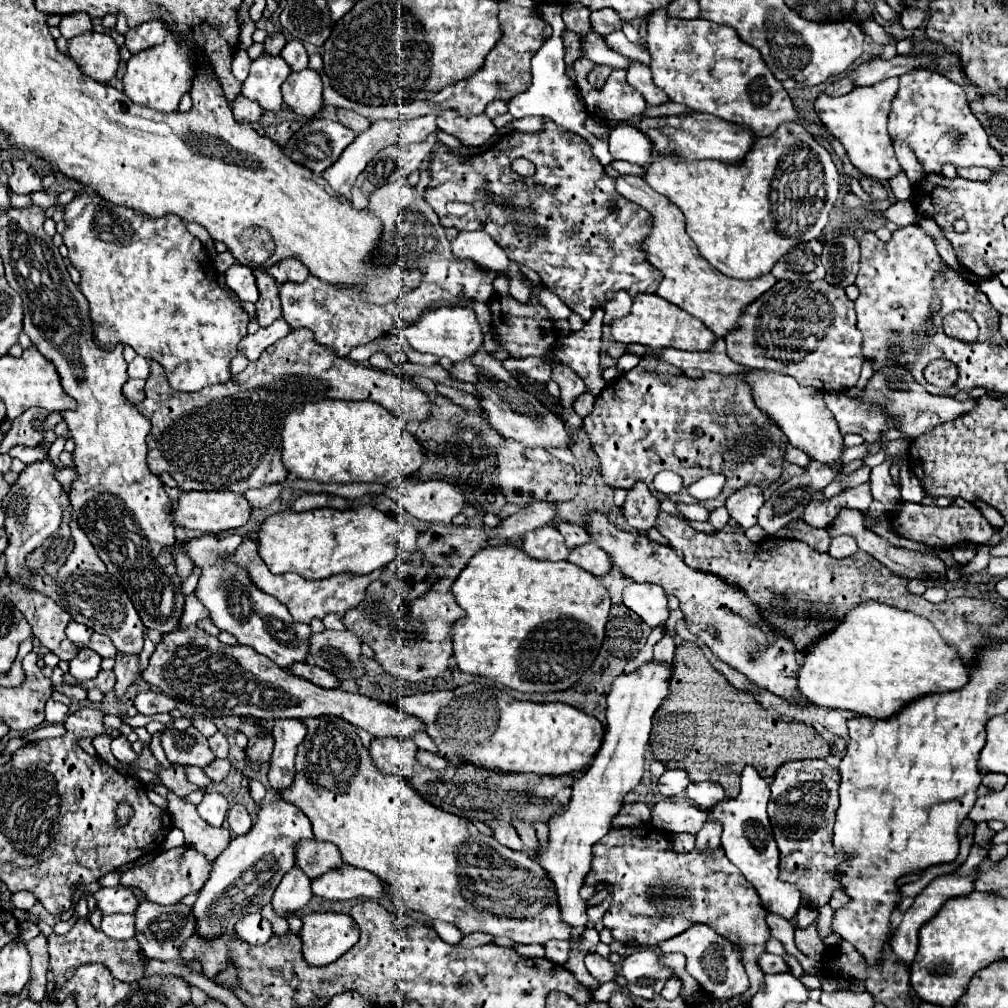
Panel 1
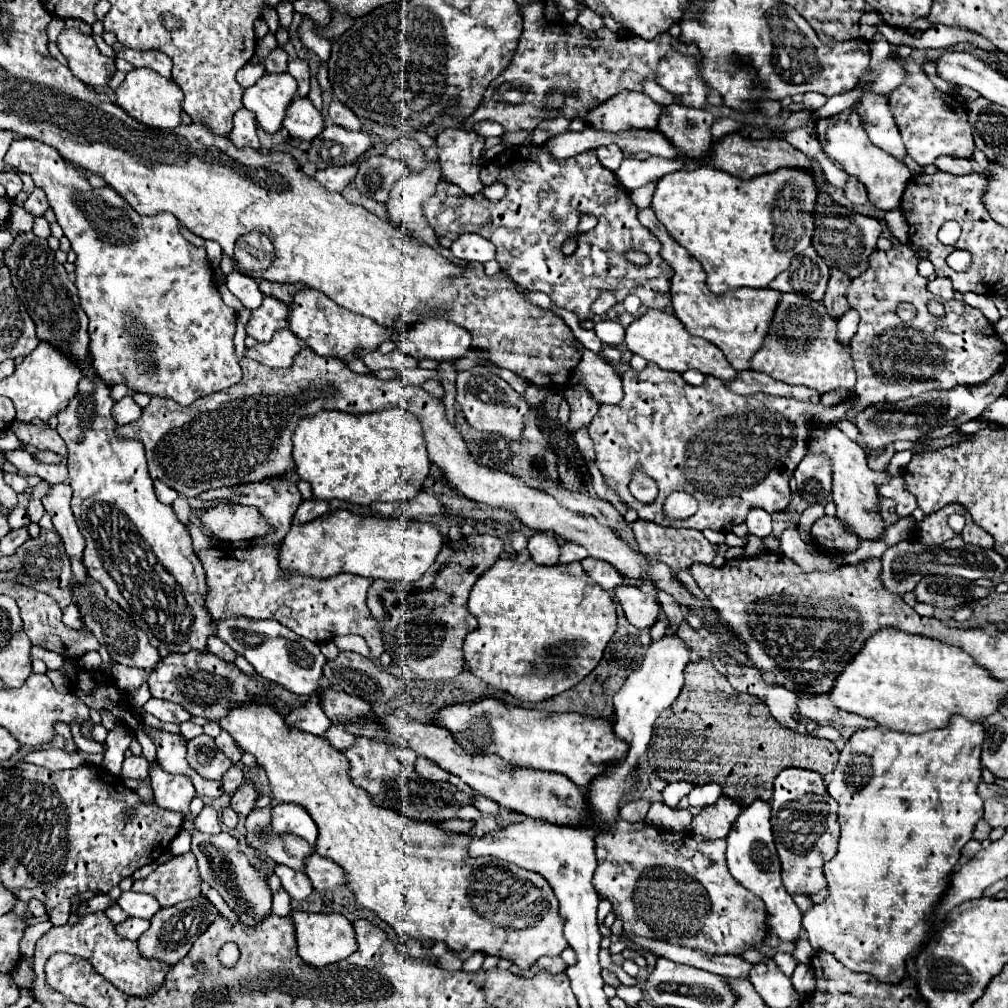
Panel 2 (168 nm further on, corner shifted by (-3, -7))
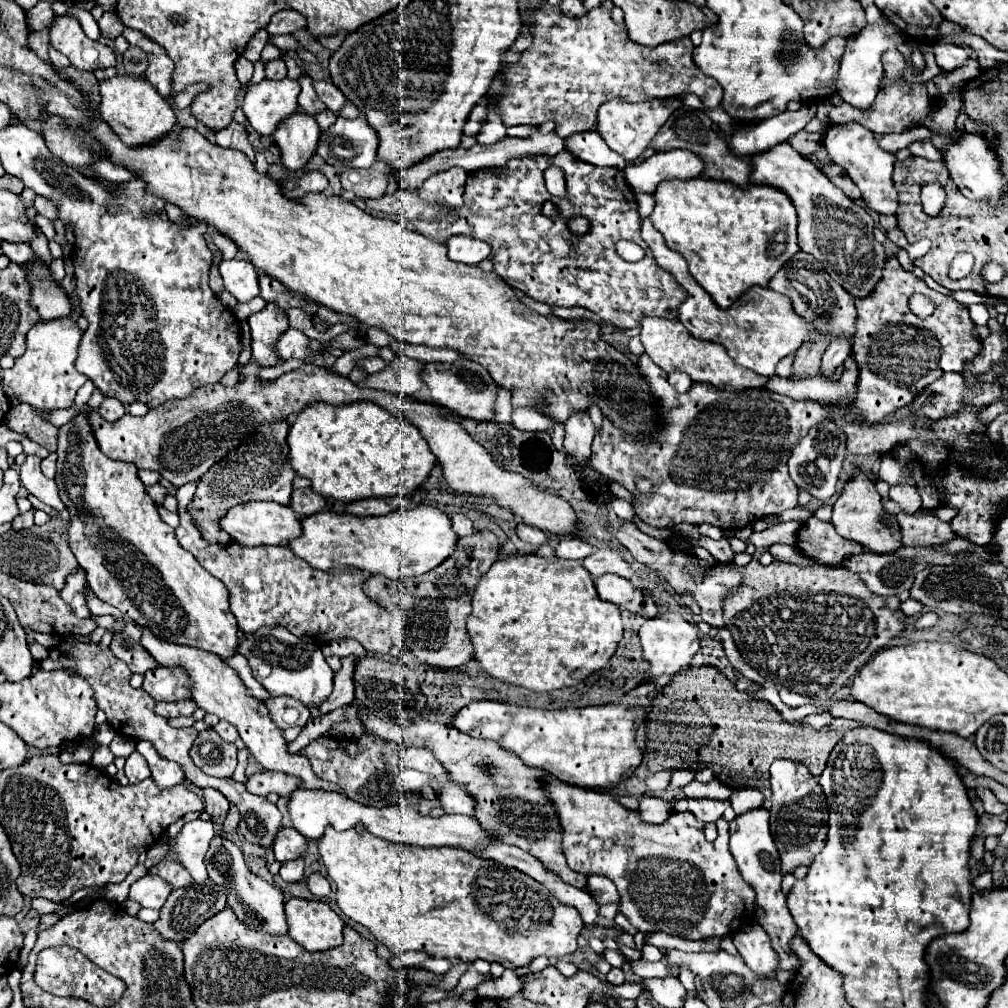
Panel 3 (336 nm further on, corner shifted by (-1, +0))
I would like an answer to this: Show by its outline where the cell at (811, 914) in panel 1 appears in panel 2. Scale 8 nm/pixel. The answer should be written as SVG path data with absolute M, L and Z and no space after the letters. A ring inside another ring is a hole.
M954 715L952 721L946 727L932 729L932 731L926 731L922 735L910 735L910 733L890 731L890 729L884 729L884 727L872 727L872 729L858 729L848 739L848 743L844 745L844 749L840 753L840 759L838 759L838 765L836 765L832 777L826 779L826 787L828 787L830 797L834 797L836 803L840 805L838 807L838 823L840 823L838 853L824 865L824 875L828 879L830 897L824 903L814 905L802 917L802 927L806 929L808 941L814 947L814 951L828 951L844 967L848 967L852 971L874 975L880 981L900 983L904 979L906 959L910 955L916 955L920 945L928 941L930 929L932 929L930 927L930 915L934 911L934 905L940 899L940 895L946 891L948 881L950 881L950 873L952 873L954 865L960 859L960 851L972 839L972 829L984 813L982 799L976 793L978 783L982 781L982 775L980 775L980 749L982 749L982 741L984 741L984 729L986 729L984 721L968 721L962 715Z

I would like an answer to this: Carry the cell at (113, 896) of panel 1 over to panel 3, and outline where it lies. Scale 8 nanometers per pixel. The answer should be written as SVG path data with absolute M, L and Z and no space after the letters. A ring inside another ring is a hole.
M146 874L130 886L128 900L136 900L144 908L162 908L170 892L172 888L164 878L156 874Z

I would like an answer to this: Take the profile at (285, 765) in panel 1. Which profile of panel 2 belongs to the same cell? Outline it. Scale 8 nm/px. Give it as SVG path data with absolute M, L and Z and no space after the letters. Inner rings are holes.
M312 695L304 703L304 707L296 707L294 711L290 711L286 715L286 725L290 729L300 729L300 731L306 731L306 733L312 733L312 735L324 735L328 731L330 723L332 721L324 715L316 695Z

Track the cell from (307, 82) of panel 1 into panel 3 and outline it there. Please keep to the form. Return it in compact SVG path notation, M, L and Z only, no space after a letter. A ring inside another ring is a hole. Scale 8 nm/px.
M296 112L294 116L286 118L278 130L274 132L274 144L280 148L282 164L286 170L296 172L302 170L312 154L316 152L320 128L314 120L314 116L308 116L306 112Z

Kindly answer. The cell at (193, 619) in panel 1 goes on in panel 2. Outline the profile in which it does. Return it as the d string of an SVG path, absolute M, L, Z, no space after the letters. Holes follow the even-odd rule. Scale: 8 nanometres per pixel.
M212 547L198 555L202 561L202 567L206 571L206 585L208 591L204 595L204 607L210 613L212 621L224 619L224 617L254 617L254 619L276 619L282 625L290 627L296 635L302 635L304 639L310 639L314 643L330 641L338 635L362 635L372 651L372 659L378 659L384 651L378 623L372 619L368 607L366 607L366 591L372 585L370 579L352 575L352 573L340 573L330 579L310 579L294 575L290 581L284 579L284 573L278 567L278 551L276 547L240 547L240 549L226 549L226 547Z

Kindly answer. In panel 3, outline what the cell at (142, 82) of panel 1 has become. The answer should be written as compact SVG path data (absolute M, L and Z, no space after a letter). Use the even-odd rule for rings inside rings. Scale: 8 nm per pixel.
M114 76L100 82L100 104L98 112L102 120L112 128L112 132L132 148L156 144L162 136L166 136L174 124L176 116L170 104L156 92L156 88L148 80L138 80L132 76Z

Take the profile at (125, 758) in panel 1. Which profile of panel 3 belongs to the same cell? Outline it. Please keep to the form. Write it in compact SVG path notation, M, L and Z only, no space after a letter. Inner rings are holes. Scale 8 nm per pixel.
M132 752L132 754L126 758L124 772L126 772L128 784L138 784L138 782L150 778L150 768L148 768L146 760L142 760L142 756L138 756L138 752Z

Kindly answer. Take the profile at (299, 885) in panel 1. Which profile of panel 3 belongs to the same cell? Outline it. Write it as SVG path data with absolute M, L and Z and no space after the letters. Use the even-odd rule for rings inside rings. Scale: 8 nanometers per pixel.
M290 860L282 862L280 866L280 876L286 882L300 882L304 880L304 860Z

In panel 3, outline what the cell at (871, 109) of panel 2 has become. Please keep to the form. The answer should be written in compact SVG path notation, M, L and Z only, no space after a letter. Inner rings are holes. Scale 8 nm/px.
M880 20L878 24L866 24L862 28L862 32L858 32L856 36L852 36L846 42L846 52L842 54L840 74L838 74L838 80L836 80L836 86L838 86L836 94L848 104L852 104L860 110L868 110L876 100L876 94L880 90L878 84L884 76L880 56L886 50L896 48L902 42L904 42L904 34L898 32L898 28L894 28L894 24L890 24L890 20Z

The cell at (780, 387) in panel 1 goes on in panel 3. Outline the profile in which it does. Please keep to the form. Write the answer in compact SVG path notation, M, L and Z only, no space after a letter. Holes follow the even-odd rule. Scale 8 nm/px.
M856 472L856 476L850 482L846 482L844 492L838 496L838 500L834 504L832 524L836 526L836 532L848 540L862 544L868 552L874 552L874 554L896 552L902 546L900 526L898 524L884 524L882 516L884 516L884 508L882 508L880 494L876 492L874 484L864 474Z

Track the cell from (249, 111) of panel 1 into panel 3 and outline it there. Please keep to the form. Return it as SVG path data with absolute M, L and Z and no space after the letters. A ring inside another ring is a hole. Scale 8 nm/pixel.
M230 122L226 128L218 130L214 134L214 142L220 146L220 148L234 148L234 150L240 150L248 156L250 162L254 162L254 150L248 142L248 134L244 130L244 126L240 126L238 122Z

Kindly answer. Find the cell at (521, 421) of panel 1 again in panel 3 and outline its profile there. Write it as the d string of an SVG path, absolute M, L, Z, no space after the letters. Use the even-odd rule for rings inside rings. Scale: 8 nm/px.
M460 358L454 362L428 362L424 364L422 380L428 386L432 400L456 412L460 418L470 418L470 420L480 420L480 422L492 420L494 416L492 406L494 406L500 386L496 386L496 382L480 364L466 358Z

